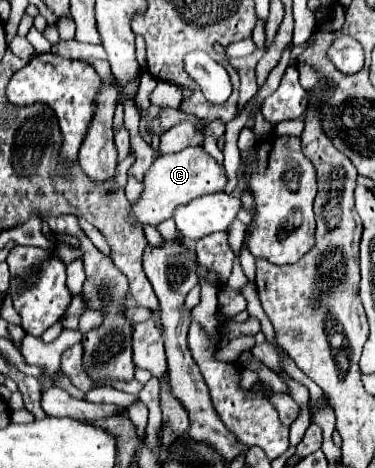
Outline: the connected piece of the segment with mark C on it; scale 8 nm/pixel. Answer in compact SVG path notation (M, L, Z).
M185 148L175 154L165 154L155 160L155 164L143 176L143 192L135 204L131 204L131 212L127 222L131 226L159 226L163 220L171 218L179 204L187 204L193 198L203 194L213 194L225 188L225 170L209 156L203 148Z

